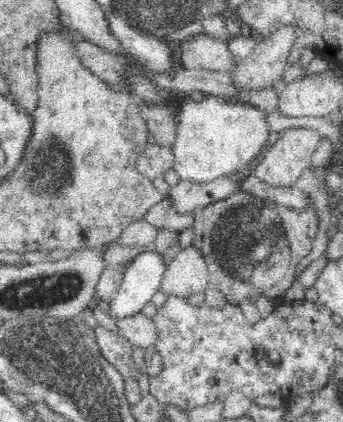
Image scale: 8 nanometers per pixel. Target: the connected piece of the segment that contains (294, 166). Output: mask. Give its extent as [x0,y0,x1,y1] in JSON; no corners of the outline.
[252,127,323,186]

